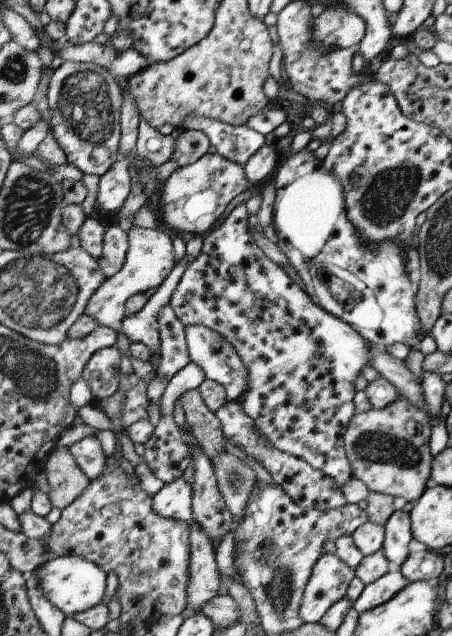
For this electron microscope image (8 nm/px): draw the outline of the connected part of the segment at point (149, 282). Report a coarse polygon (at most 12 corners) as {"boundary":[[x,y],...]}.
{"boundary":[[133,226],[123,267],[85,311],[119,331],[130,296],[176,266],[167,230]]}

